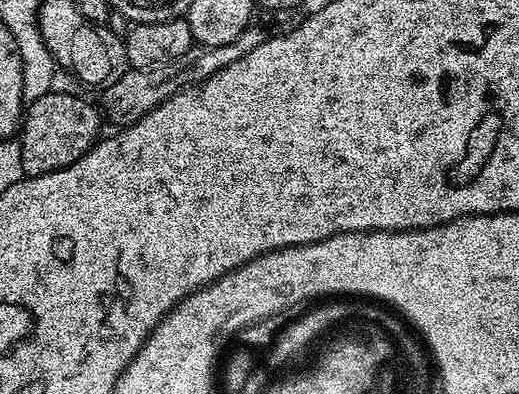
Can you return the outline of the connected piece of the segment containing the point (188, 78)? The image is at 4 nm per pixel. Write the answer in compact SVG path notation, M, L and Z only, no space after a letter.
M249 24L241 34L234 36L234 40L230 40L230 44L221 46L194 44L169 66L155 66L145 70L129 68L117 82L111 82L109 86L103 87L101 94L104 95L98 98L99 105L107 119L109 116L112 121L117 122L117 127L132 126L139 118L158 108L166 99L173 98L179 90L187 90L189 86L199 86L210 76L222 72L222 68L234 64L234 60L242 60L242 56L254 52L254 48L258 48L258 44L262 44L265 37L265 31L260 31L256 24Z

